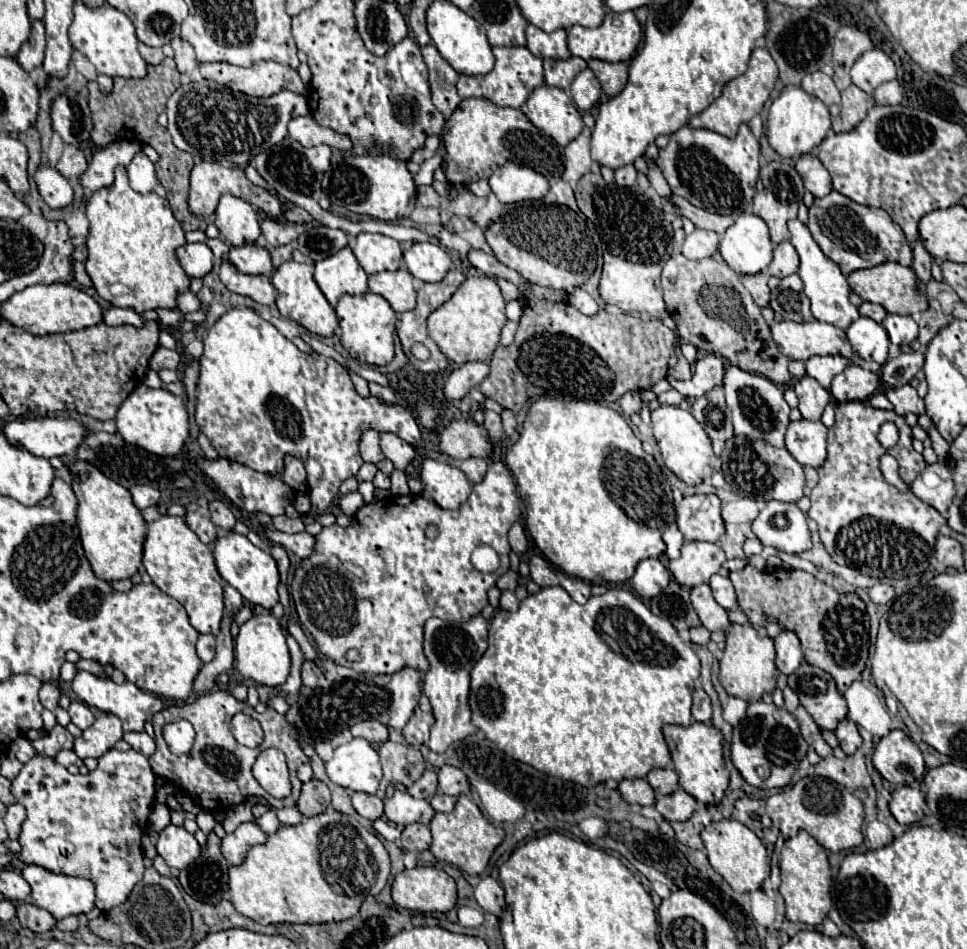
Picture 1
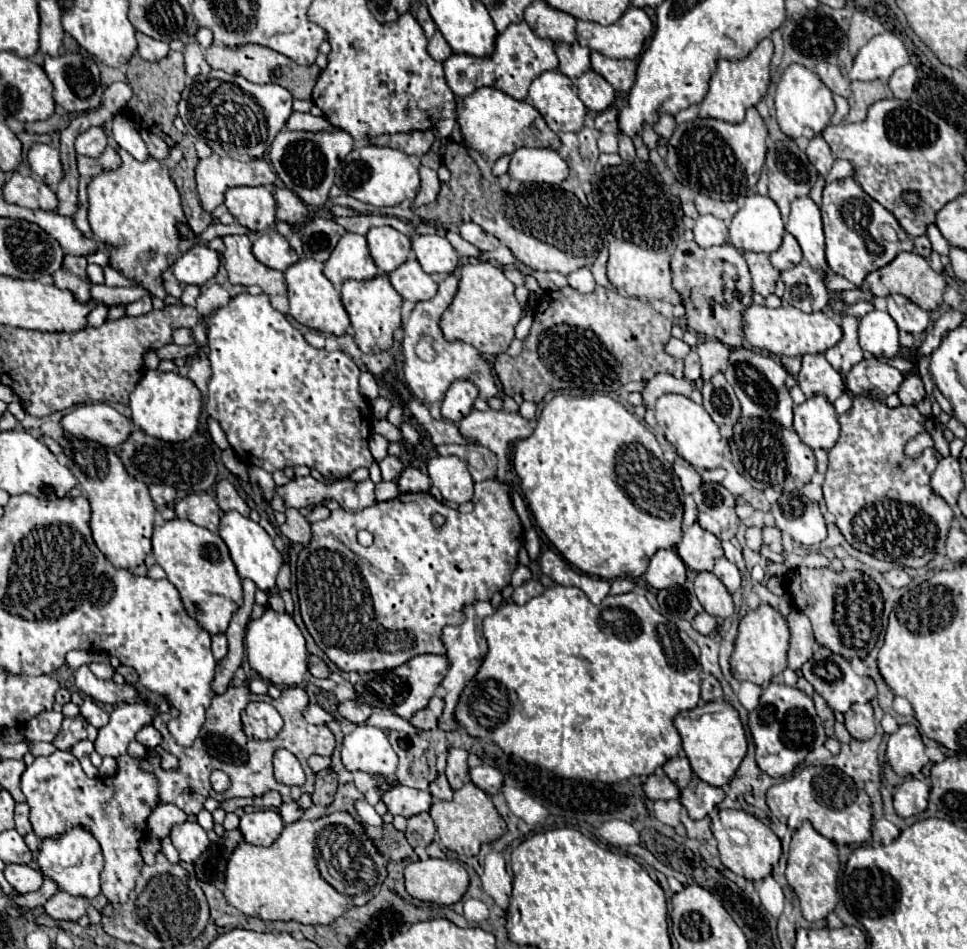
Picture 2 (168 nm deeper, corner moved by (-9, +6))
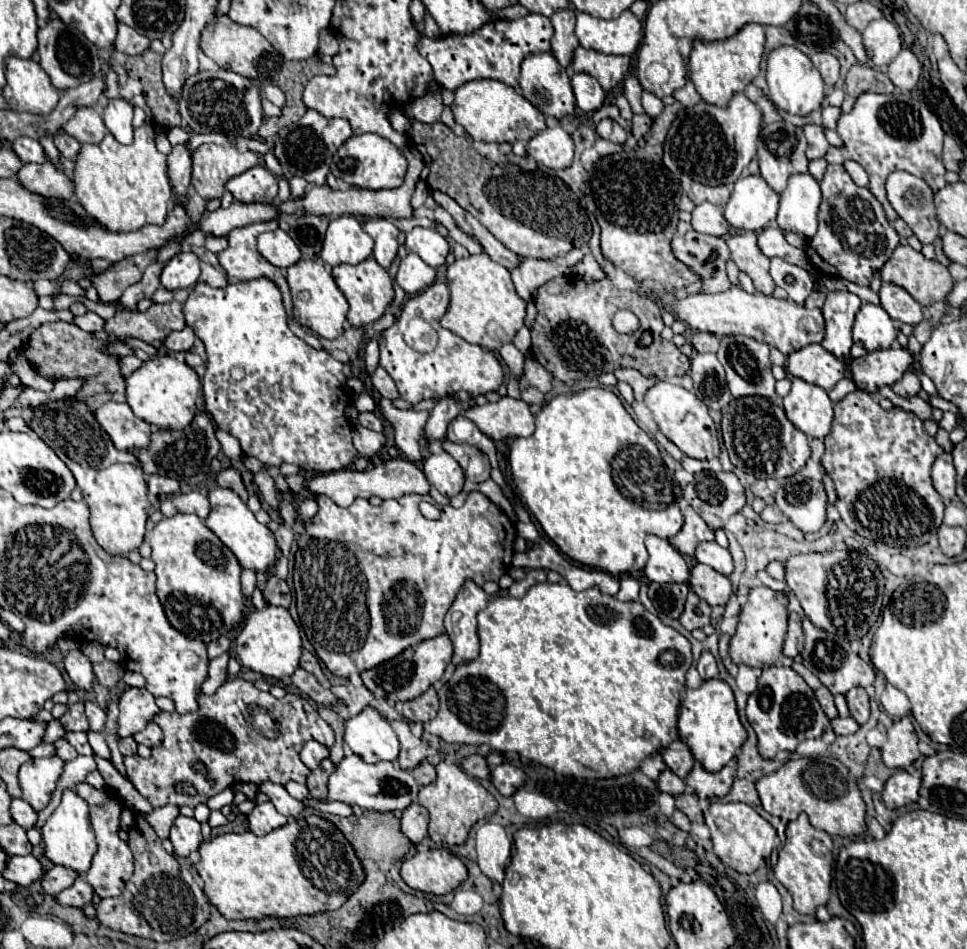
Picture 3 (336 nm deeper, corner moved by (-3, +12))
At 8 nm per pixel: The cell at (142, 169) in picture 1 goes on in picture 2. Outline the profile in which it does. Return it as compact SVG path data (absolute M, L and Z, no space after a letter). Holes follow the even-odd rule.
M116 115L112 121L112 139L118 143L118 147L126 149L134 159L144 161L148 157L148 147L134 125L136 123L128 115Z

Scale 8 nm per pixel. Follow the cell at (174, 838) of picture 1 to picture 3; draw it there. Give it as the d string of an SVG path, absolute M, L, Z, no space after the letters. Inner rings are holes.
M178 815L174 825L172 825L172 831L170 831L170 841L174 845L174 855L176 857L188 857L202 843L200 823L196 819Z

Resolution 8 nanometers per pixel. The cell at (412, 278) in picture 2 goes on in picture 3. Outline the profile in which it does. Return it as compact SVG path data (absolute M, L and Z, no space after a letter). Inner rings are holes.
M408 253L402 259L400 269L396 273L396 283L410 295L420 293L428 285L432 285L434 279L436 279L436 271L430 265L426 265L416 253Z

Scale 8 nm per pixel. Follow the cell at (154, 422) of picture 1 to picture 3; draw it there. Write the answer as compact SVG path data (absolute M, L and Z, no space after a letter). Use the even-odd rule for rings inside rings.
M158 355L142 363L142 367L136 369L126 379L126 397L134 415L150 425L156 425L158 429L186 427L196 413L198 393L200 393L200 379L196 371L170 355Z

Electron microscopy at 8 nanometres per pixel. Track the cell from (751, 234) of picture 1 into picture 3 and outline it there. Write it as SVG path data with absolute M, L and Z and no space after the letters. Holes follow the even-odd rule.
M760 175L740 177L734 193L724 205L724 217L736 231L760 233L778 211L778 193L774 193Z

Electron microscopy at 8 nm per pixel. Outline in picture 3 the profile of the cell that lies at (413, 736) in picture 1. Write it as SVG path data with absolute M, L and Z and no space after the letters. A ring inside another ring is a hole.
M430 687L426 693L422 693L420 697L412 699L412 701L406 701L402 705L402 715L410 721L410 723L426 723L430 721L430 717L434 715L434 711L438 709L438 695L436 691Z

